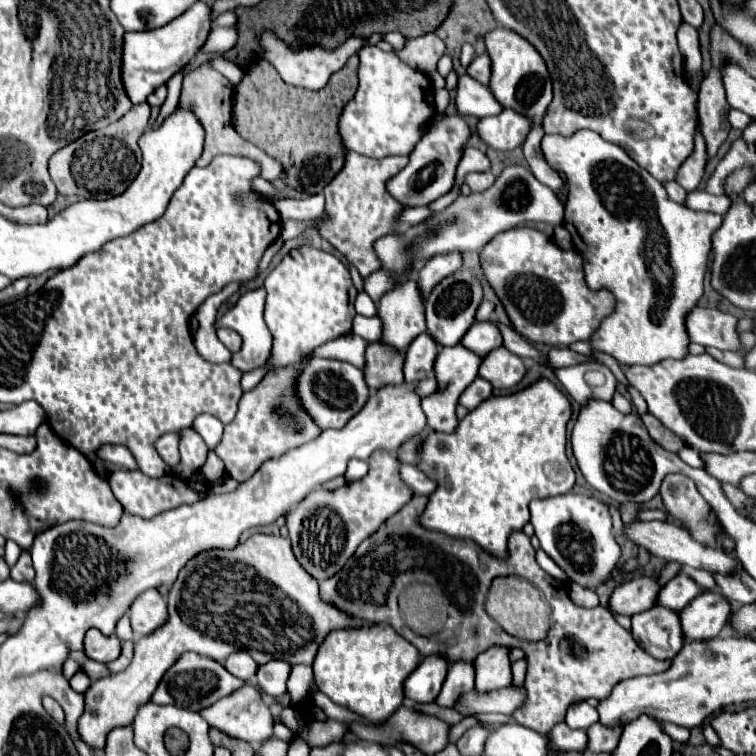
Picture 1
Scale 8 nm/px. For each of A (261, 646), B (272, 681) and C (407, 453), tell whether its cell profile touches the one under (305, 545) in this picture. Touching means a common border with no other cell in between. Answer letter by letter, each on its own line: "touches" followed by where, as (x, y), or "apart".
A: touches (300, 563)
B: apart
C: touches (397, 459)

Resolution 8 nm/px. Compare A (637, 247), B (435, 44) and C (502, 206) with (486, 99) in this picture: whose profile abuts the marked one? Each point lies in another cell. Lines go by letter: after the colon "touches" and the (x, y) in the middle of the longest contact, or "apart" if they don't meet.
A: apart
B: apart
C: apart

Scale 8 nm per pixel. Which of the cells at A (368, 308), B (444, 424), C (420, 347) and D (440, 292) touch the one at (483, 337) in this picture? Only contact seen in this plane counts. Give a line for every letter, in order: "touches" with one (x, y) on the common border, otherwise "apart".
A: apart
B: touches (470, 351)
C: apart
D: touches (466, 332)

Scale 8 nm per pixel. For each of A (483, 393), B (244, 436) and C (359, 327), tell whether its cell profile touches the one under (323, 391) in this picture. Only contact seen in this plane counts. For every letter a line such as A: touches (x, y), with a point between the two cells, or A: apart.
A: apart
B: touches (301, 399)
C: apart

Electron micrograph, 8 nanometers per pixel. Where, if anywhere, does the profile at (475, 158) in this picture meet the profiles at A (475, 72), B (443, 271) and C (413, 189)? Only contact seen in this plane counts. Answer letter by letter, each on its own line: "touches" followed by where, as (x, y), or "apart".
A: apart
B: apart
C: touches (457, 165)

